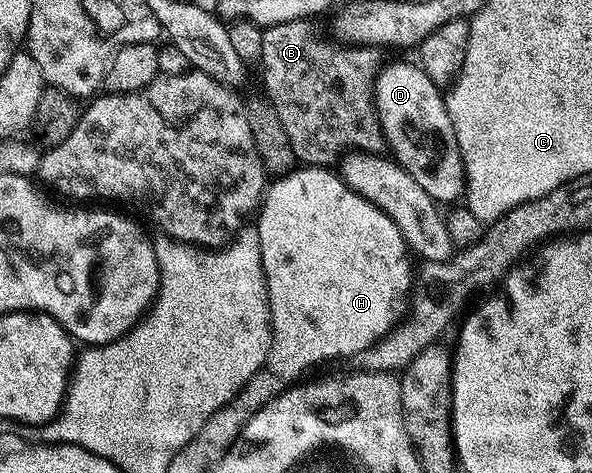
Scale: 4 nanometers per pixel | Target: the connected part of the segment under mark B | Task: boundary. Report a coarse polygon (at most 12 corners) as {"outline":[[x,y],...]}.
{"outline":[[263,28],[263,88],[296,161],[385,148],[374,47]]}

